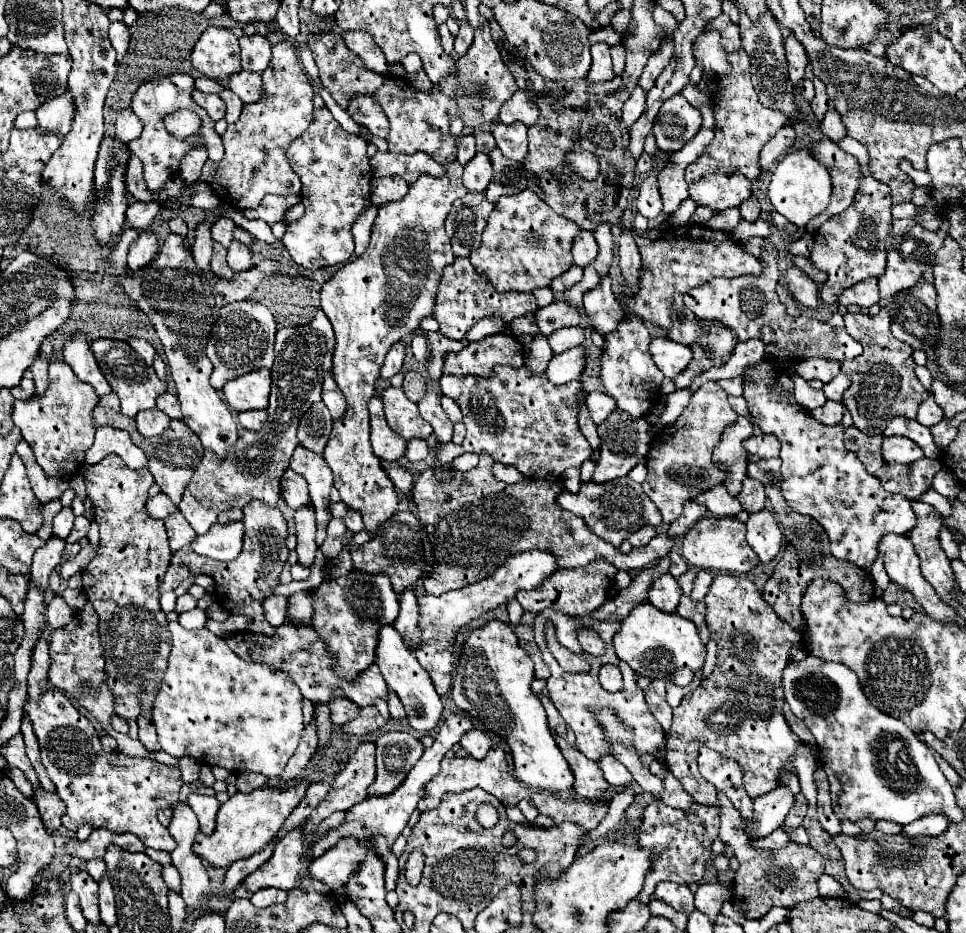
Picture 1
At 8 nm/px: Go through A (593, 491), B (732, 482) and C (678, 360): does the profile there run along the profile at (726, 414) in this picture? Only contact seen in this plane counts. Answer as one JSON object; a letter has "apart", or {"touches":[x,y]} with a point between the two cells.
{"A":{"touches":[652,502]},"B":{"touches":[716,445]},"C":"apart"}

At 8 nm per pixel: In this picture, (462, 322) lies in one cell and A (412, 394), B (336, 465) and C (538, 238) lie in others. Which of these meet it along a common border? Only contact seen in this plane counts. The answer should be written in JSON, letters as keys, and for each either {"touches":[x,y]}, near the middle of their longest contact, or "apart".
{"A":"apart","B":{"touches":[438,285]},"C":{"touches":[493,284]}}

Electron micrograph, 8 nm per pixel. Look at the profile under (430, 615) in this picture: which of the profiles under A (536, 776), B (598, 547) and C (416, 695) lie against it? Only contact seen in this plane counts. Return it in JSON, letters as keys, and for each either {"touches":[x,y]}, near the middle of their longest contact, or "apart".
{"A":{"touches":[455,670]},"B":{"touches":[497,568]},"C":{"touches":[425,671]}}

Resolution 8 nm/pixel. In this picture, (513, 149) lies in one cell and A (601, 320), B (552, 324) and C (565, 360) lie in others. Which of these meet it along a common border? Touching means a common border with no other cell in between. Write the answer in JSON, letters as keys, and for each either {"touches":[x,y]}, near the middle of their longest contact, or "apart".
{"A":"apart","B":"apart","C":"apart"}

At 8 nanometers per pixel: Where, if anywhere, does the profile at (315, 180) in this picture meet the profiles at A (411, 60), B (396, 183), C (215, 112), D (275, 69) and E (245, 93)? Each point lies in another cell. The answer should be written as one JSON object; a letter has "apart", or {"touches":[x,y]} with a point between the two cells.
{"A":"apart","B":{"touches":[369,191]},"C":"apart","D":{"touches":[287,158]},"E":"apart"}

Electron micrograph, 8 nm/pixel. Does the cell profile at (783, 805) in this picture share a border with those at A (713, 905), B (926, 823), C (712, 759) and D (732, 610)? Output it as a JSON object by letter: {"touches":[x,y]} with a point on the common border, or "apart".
{"A":"apart","B":"apart","C":{"touches":[752,811]},"D":{"touches":[767,792]}}

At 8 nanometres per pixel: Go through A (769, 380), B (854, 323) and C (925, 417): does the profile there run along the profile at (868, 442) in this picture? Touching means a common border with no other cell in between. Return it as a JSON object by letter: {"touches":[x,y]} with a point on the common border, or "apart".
{"A":{"touches":[856,454]},"B":{"touches":[866,433]},"C":"apart"}

